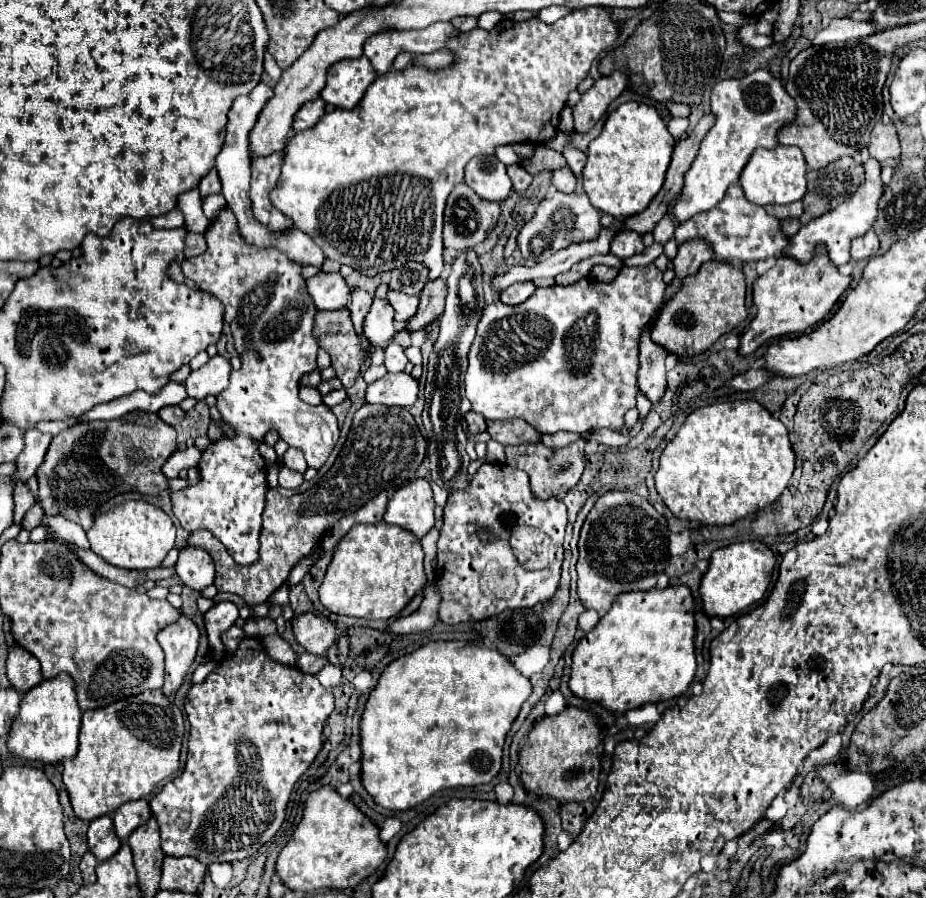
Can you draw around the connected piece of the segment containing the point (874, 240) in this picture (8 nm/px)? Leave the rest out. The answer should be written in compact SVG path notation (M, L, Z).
M873 230L865 232L863 236L859 236L857 240L851 242L851 258L853 260L865 260L871 258L879 252L879 238Z

